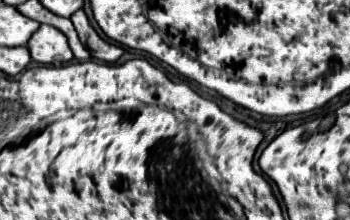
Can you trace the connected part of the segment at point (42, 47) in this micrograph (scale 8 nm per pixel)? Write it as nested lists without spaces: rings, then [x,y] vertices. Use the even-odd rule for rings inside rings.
[[[47,24],[39,26],[39,30],[31,36],[29,50],[31,50],[31,58],[39,64],[61,66],[73,60],[73,52],[67,44],[65,34]]]

